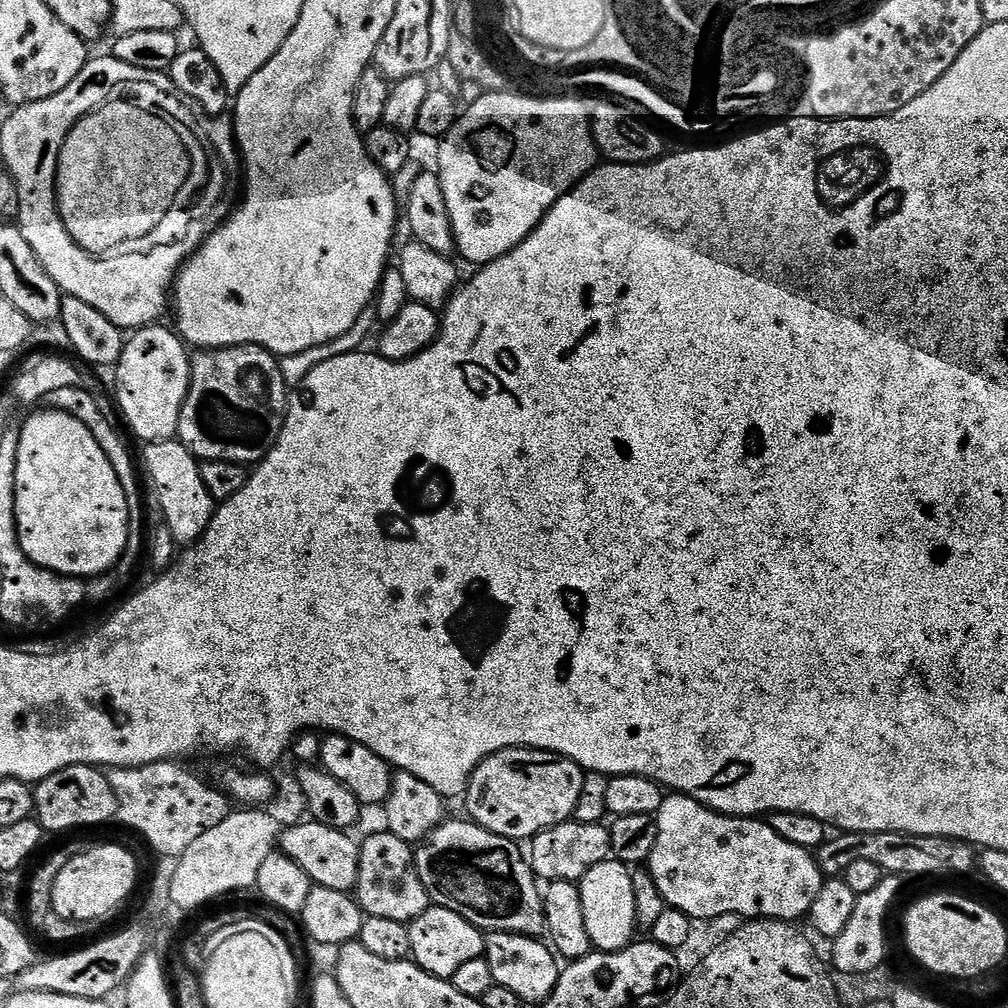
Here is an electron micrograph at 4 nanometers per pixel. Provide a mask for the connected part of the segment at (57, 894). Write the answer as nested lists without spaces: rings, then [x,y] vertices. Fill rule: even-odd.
[[[100,844],[89,852],[77,851],[62,874],[54,882],[52,908],[64,920],[91,925],[91,920],[100,920],[124,904],[124,899],[136,888],[136,860],[120,844]]]

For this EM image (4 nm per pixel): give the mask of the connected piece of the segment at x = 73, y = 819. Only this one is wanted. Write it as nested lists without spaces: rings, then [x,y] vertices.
[[[75,764],[66,766],[50,778],[39,781],[34,788],[36,794],[35,819],[40,821],[40,827],[45,833],[68,832],[71,828],[92,828],[95,824],[104,824],[108,819],[112,820],[116,815],[116,800],[114,790],[108,782],[108,777],[99,767],[91,764]]]

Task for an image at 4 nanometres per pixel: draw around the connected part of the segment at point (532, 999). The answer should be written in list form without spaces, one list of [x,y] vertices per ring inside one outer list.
[[[490,932],[484,938],[482,958],[490,966],[492,983],[506,986],[506,990],[518,994],[518,998],[522,998],[530,1006],[543,1005],[544,1000],[554,994],[554,986],[558,986],[562,964],[555,951],[543,939],[522,934]]]

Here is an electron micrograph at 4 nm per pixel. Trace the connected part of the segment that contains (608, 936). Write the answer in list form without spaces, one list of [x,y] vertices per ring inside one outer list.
[[[615,858],[598,862],[578,882],[582,894],[582,914],[586,917],[586,934],[590,934],[593,949],[598,952],[617,952],[633,943],[637,935],[634,914],[634,886],[629,865]]]

